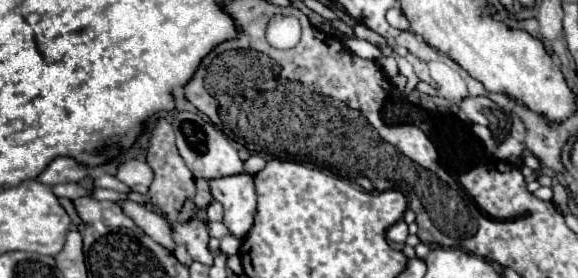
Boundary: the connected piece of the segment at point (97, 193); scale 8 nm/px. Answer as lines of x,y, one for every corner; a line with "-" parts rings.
94,188
90,192
90,196
94,200
120,200
120,198
126,198
126,194
120,194
120,192
114,192
114,190
102,190
102,188

